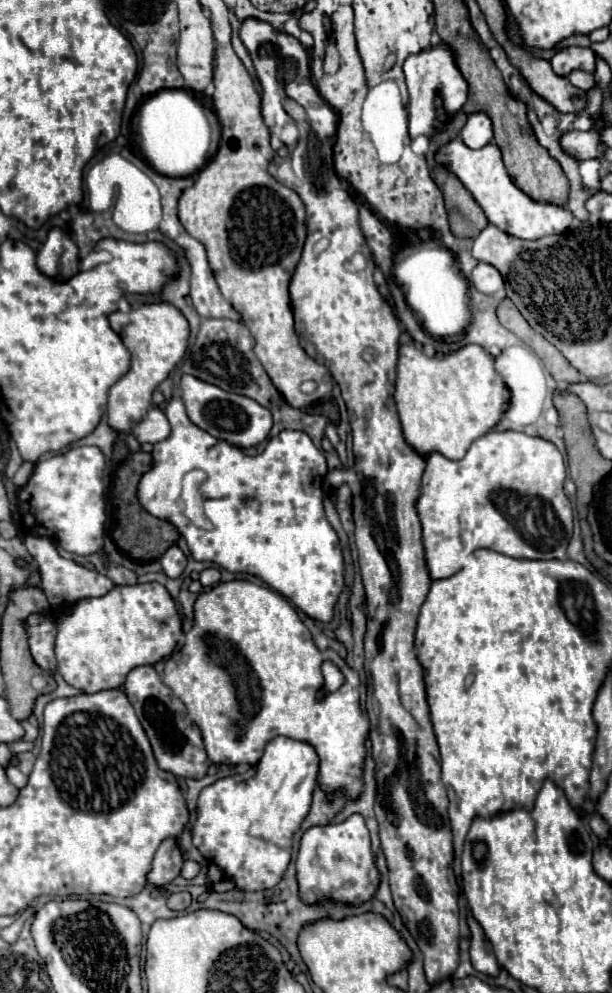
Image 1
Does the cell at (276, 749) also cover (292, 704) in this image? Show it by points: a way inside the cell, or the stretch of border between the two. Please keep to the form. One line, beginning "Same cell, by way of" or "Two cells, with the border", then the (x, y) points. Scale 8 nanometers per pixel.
Two cells, with the border (252, 766), (260, 762), (266, 745), (277, 736), (284, 736), (308, 743), (317, 754)

